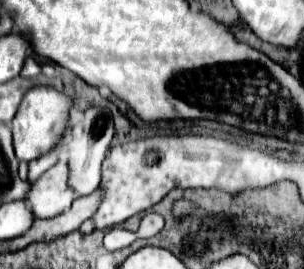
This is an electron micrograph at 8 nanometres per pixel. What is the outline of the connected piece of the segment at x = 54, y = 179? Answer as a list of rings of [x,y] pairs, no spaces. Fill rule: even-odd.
[[[57,162],[41,178],[31,182],[25,202],[35,218],[53,218],[65,212],[73,198],[73,190],[67,186],[67,164]]]

